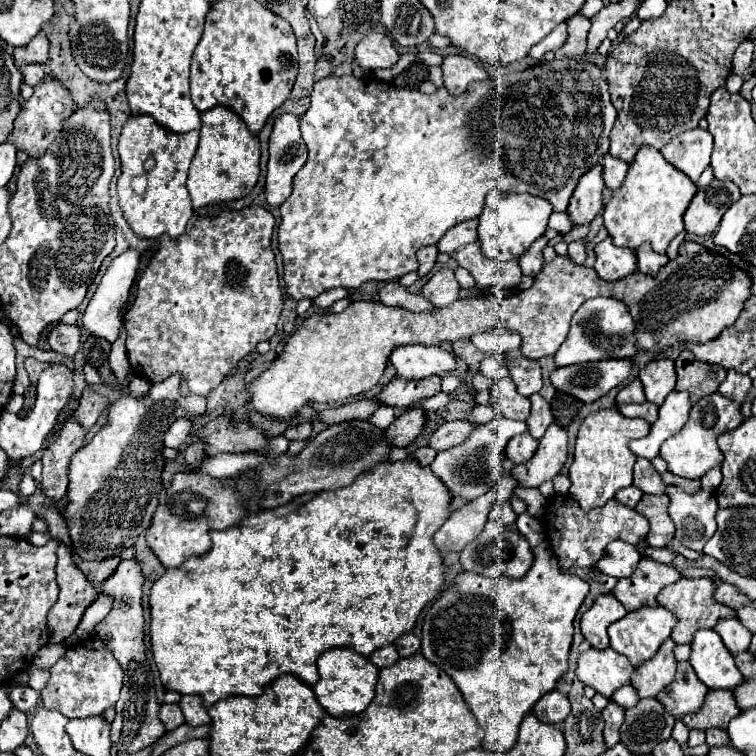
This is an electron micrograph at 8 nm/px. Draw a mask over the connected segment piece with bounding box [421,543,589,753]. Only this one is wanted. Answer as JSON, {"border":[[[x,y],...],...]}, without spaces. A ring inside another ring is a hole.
{"border":[[[547,543],[535,547],[533,553],[535,561],[531,573],[521,579],[487,579],[483,575],[463,571],[423,617],[423,657],[439,665],[453,679],[479,727],[485,731],[483,749],[493,753],[505,753],[515,745],[521,719],[543,695],[553,691],[557,681],[567,673],[567,657],[573,641],[573,619],[589,593],[587,581],[559,569],[555,553],[551,553]]]}

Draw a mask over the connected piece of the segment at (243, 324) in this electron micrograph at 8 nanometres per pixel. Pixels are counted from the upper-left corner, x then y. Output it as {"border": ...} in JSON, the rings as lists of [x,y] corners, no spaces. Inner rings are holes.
{"border":[[[253,205],[243,211],[223,211],[217,217],[199,217],[179,241],[159,239],[159,251],[139,277],[135,303],[125,313],[123,323],[127,329],[129,363],[137,377],[157,383],[173,373],[181,373],[183,395],[207,397],[257,343],[273,337],[283,307],[271,249],[273,227],[275,217],[267,209]]]}

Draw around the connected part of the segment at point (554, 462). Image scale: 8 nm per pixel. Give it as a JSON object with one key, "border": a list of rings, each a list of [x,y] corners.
{"border":[[[557,423],[549,425],[547,433],[539,439],[535,455],[527,463],[513,467],[511,475],[521,487],[539,487],[541,483],[551,481],[567,461],[567,443],[567,431]]]}

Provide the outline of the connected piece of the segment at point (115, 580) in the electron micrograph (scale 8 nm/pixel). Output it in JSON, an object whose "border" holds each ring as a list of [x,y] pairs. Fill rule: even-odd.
{"border":[[[135,557],[123,559],[119,567],[115,569],[115,573],[101,583],[101,591],[99,591],[99,595],[111,597],[113,605],[107,617],[97,625],[97,633],[125,671],[125,683],[121,689],[121,697],[115,705],[117,715],[115,715],[115,721],[111,723],[111,741],[119,751],[129,753],[129,755],[149,747],[157,737],[165,733],[165,727],[159,721],[161,703],[157,701],[153,673],[151,673],[151,667],[145,655],[145,641],[143,641],[145,639],[145,633],[143,633],[145,617],[143,617],[143,605],[141,605],[143,581],[145,581],[145,575],[141,571],[141,561],[137,561]]]}

